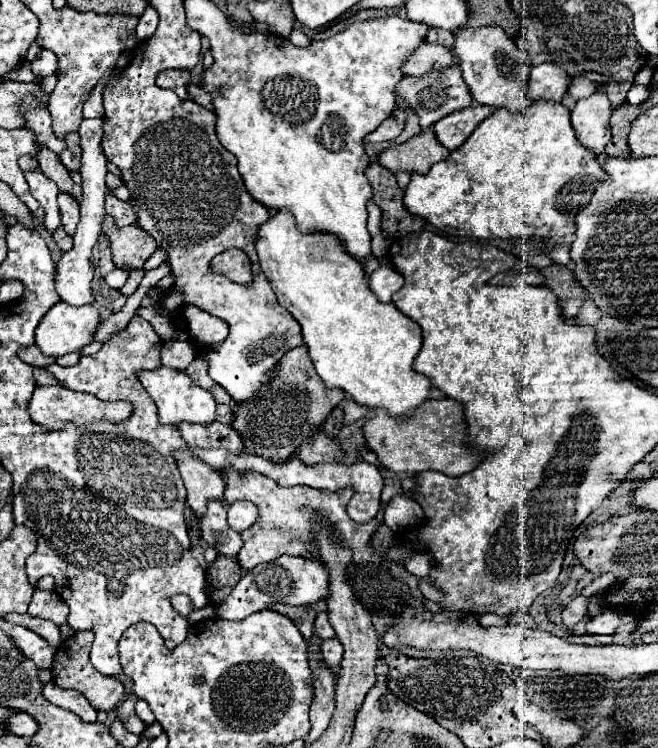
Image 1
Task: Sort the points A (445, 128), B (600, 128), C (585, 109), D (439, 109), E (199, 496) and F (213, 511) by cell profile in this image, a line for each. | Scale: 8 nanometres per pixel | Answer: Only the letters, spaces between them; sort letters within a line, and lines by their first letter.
A
B C
D
E
F

